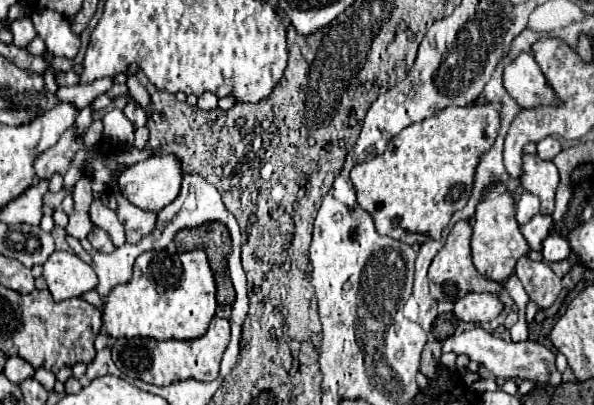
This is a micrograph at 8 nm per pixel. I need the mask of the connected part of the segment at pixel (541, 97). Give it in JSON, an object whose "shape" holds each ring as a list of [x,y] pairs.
{"shape":[[[520,53],[516,61],[512,61],[506,71],[504,71],[504,87],[506,91],[518,101],[522,109],[534,109],[534,107],[544,107],[544,105],[560,105],[562,101],[558,95],[554,95],[554,89],[550,83],[546,83],[546,75],[542,75],[542,69],[538,67],[536,59],[532,53]]]}

